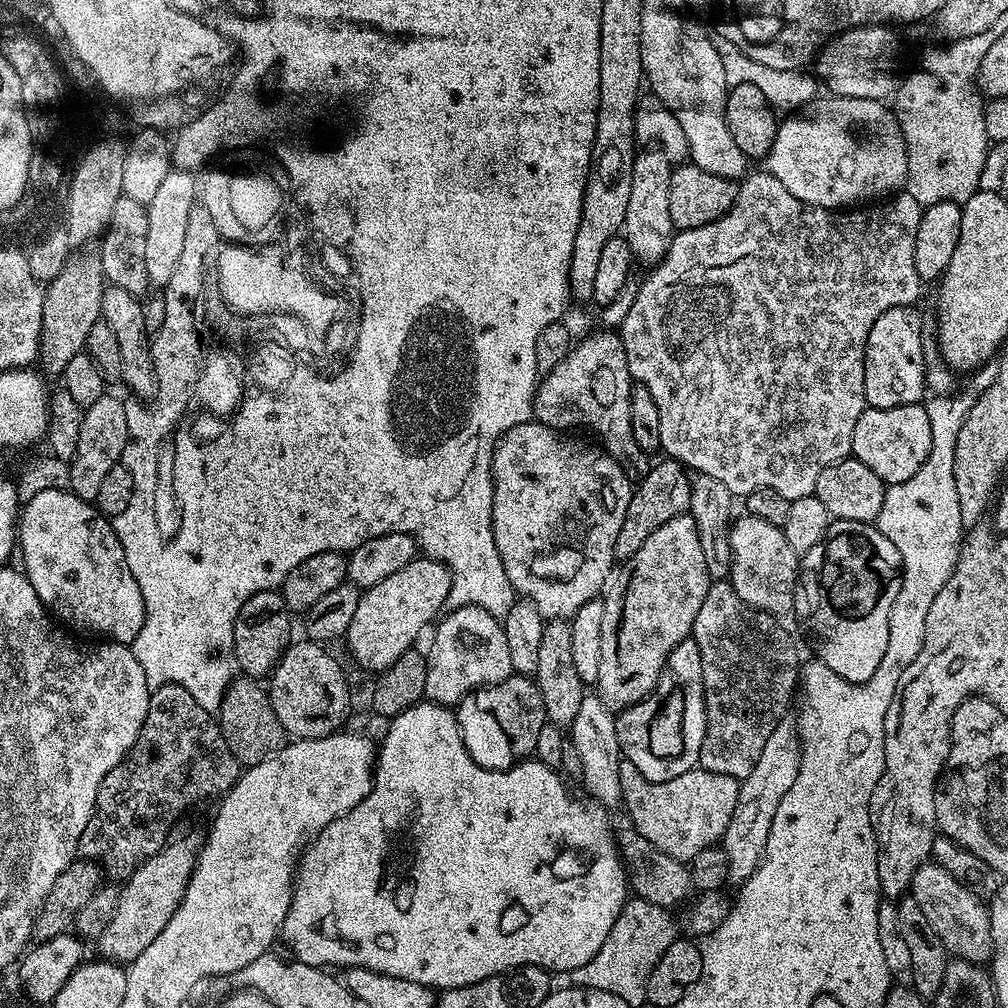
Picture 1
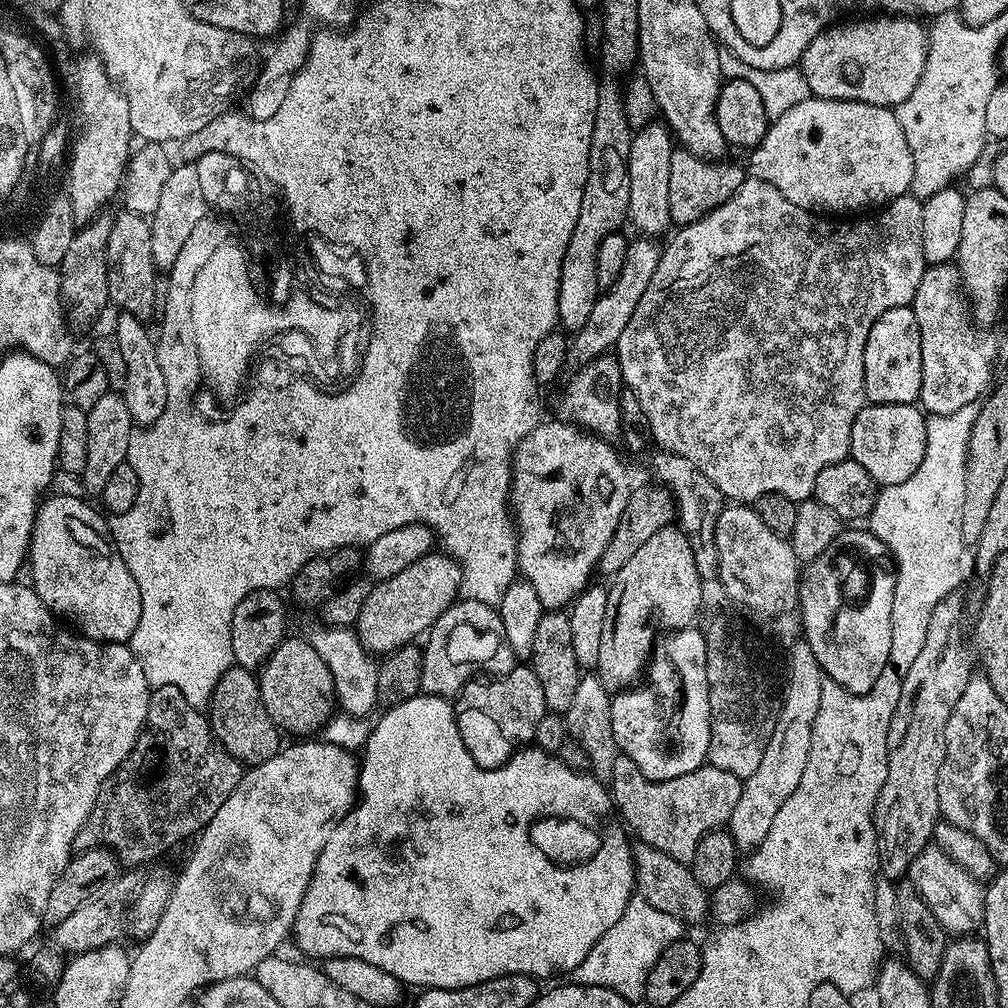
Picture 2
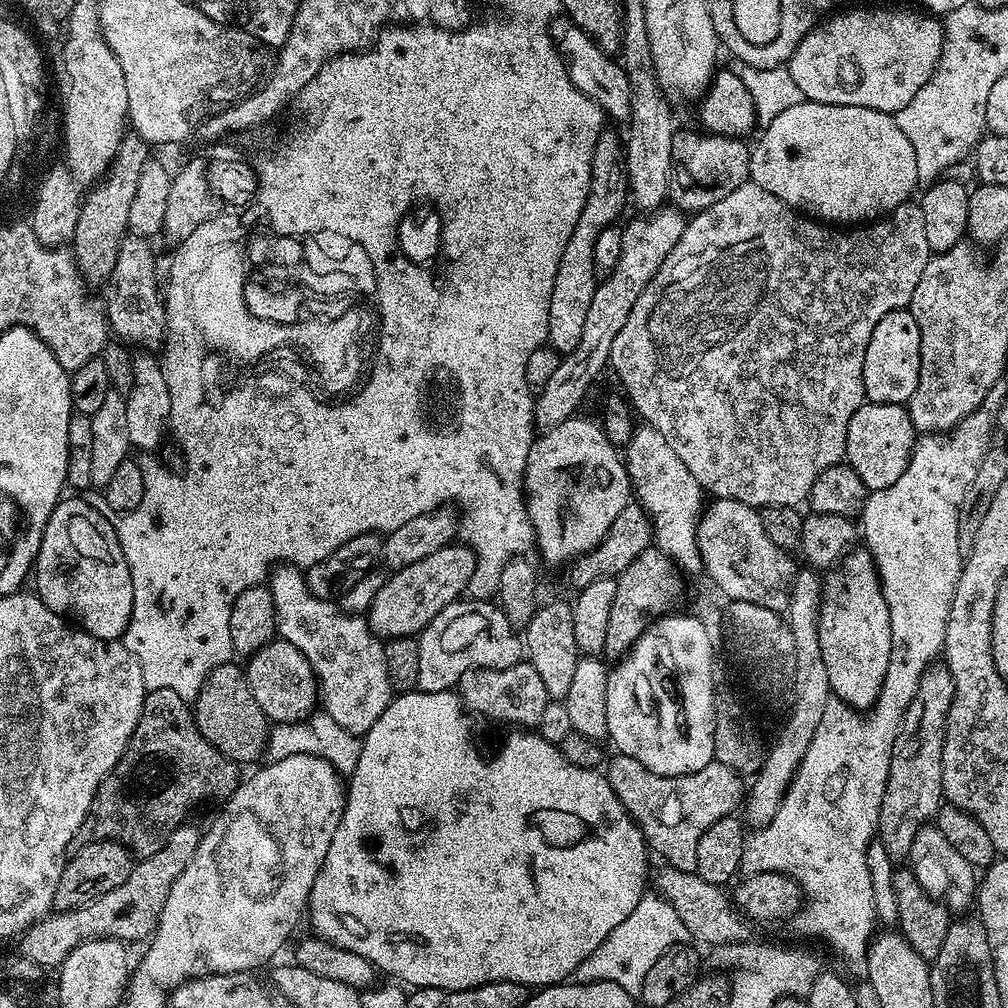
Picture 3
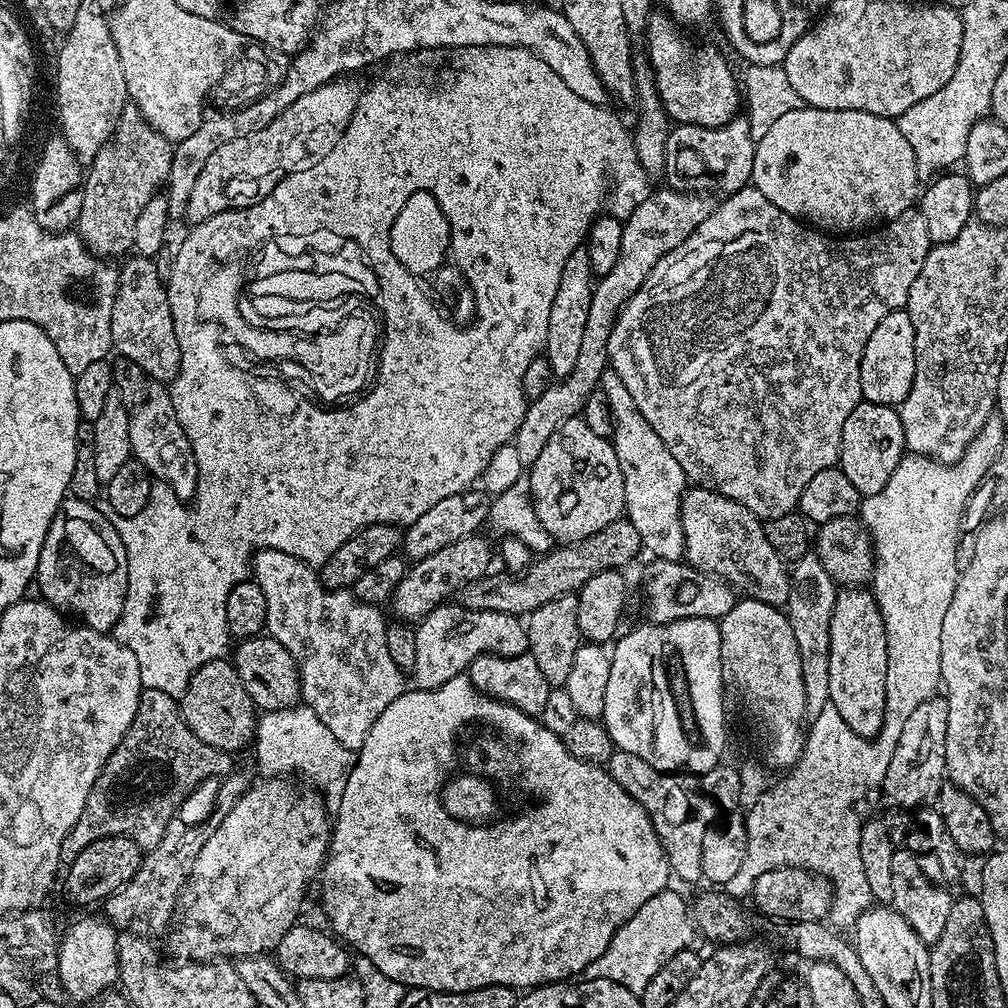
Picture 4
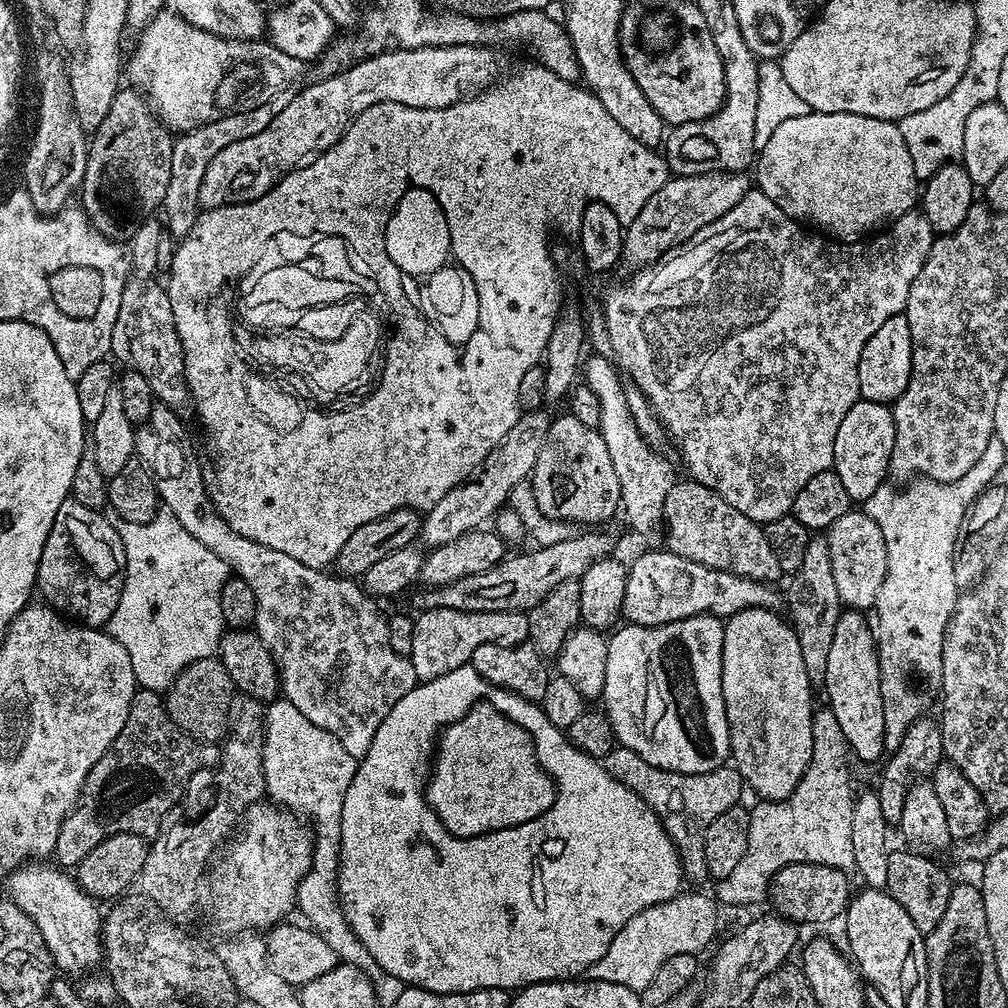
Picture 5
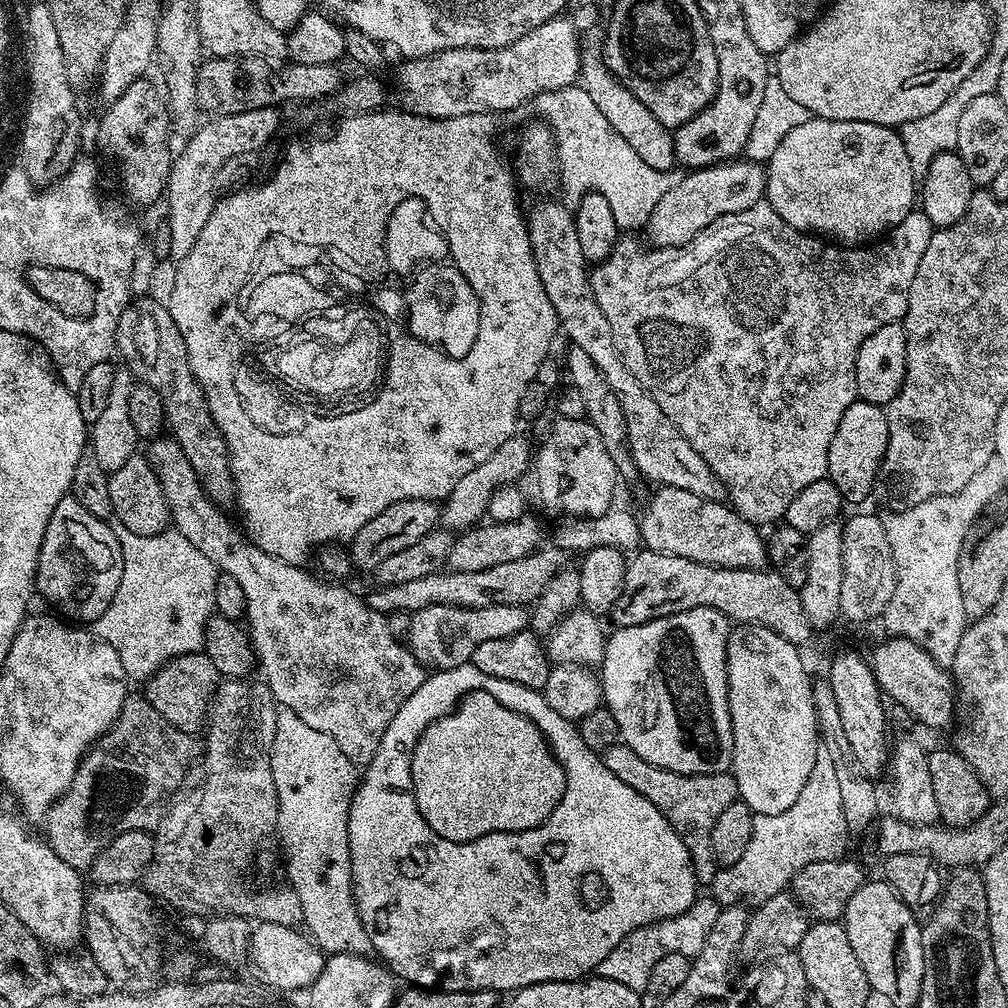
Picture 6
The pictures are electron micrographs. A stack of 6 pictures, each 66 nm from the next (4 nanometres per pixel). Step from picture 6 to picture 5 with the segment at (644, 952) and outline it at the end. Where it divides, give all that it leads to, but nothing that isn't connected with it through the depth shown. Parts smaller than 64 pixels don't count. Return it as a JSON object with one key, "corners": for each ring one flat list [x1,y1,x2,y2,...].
{"corners":[[700,890,692,891,696,892,683,891,675,896,674,899,658,903,657,906,647,907,646,910,640,911,639,914,635,915,615,936,609,949,606,950,606,954,593,966,587,968,584,975,585,979,614,982,615,985,626,986,627,989,642,993,658,972,659,967,668,958,672,958,677,954,701,955,700,952,711,942,716,934,719,907,717,901,709,893,706,895,700,893]]}

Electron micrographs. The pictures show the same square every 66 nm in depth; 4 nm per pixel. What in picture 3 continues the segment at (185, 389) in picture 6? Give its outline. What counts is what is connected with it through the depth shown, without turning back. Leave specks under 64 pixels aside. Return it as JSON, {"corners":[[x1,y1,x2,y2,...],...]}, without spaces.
{"corners":[[129,234,118,250,118,262,110,277,106,315,108,327,125,345,137,344,140,350,156,350,163,345,168,330,168,315,164,313,165,297,154,280,157,253,145,237]]}

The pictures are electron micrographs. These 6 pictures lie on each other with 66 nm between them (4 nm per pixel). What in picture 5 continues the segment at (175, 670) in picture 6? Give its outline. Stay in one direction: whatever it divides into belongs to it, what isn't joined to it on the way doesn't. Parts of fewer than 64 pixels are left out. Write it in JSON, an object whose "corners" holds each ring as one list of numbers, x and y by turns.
{"corners":[[207,656,180,671,175,684,166,689,162,703,186,735,212,746,223,741,228,731,228,707,233,695,234,685,226,666,216,656]]}

